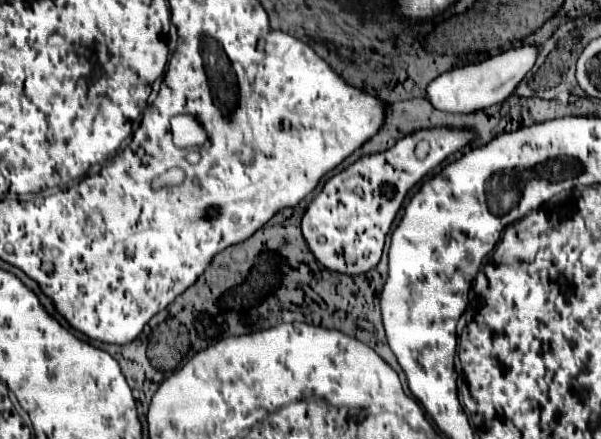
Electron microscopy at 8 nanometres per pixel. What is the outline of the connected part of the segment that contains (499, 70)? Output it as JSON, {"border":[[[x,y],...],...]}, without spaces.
{"border":[[[521,46],[511,48],[507,52],[501,52],[497,56],[491,56],[477,64],[467,64],[455,70],[449,70],[441,76],[437,76],[427,86],[427,98],[435,110],[451,112],[451,114],[471,114],[477,110],[485,110],[489,106],[495,106],[513,92],[513,88],[525,78],[525,74],[533,68],[539,48],[537,46]]]}

